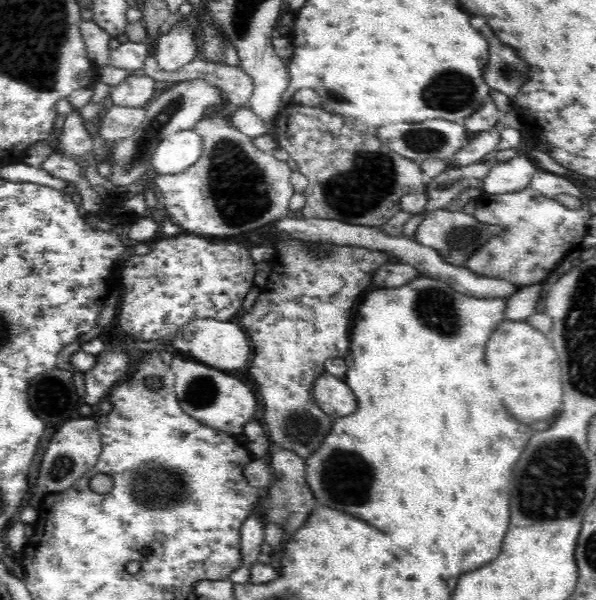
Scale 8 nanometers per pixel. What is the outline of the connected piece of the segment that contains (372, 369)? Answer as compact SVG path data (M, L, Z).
M421 275L406 285L398 286L396 289L373 289L364 294L364 303L361 303L351 322L350 335L352 343L349 353L343 357L347 365L345 375L346 385L354 392L357 401L357 408L354 413L344 417L335 417L332 427L324 438L323 444L309 457L306 458L305 478L308 487L316 497L318 505L332 507L344 513L350 513L356 519L364 519L368 525L374 525L382 533L394 537L394 543L404 551L404 557L400 557L400 569L402 577L414 577L414 579L426 579L432 575L438 575L442 579L460 577L464 573L476 571L486 561L492 561L502 551L502 541L508 531L510 523L510 497L508 491L504 491L506 483L510 481L512 469L516 461L520 459L522 451L526 449L532 431L529 424L522 425L514 421L508 413L492 411L486 401L486 397L492 397L496 387L490 385L492 377L488 375L488 365L484 363L484 347L488 341L490 331L501 321L506 320L504 315L507 296L494 296L492 298L477 298L457 292L443 281Z

